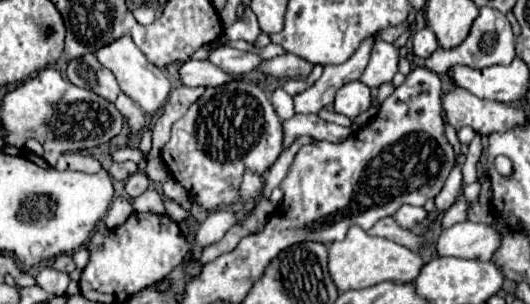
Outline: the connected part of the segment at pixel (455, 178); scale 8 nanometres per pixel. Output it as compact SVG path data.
M457 164L457 166L451 170L451 174L449 174L445 186L443 186L443 190L441 190L439 196L435 198L435 204L437 204L439 210L447 210L447 208L455 202L459 190L461 190L461 180L463 180L461 164Z

